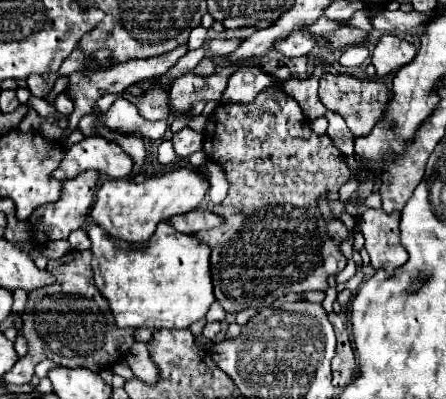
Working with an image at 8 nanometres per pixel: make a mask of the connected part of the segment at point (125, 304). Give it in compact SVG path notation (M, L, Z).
M170 222L158 224L154 236L142 246L130 246L122 240L114 240L102 232L96 224L88 228L92 240L92 270L100 294L108 300L112 316L118 328L188 328L192 322L206 316L212 306L214 292L210 280L210 248L194 236L182 234L172 228Z

